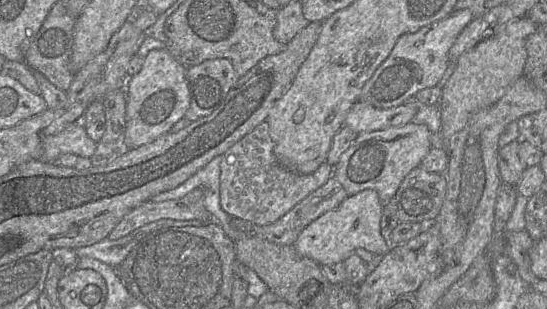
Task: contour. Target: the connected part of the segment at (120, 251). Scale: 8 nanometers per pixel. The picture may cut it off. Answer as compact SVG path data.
M160 219L155 222L146 224L130 234L117 240L108 238L90 246L80 247L75 250L78 259L89 257L97 259L113 268L117 268L128 256L135 245L146 235L151 232L169 227L203 227L204 223L200 220L173 220Z

